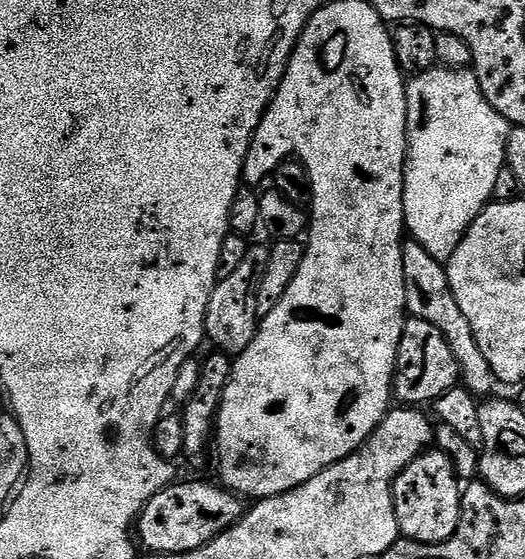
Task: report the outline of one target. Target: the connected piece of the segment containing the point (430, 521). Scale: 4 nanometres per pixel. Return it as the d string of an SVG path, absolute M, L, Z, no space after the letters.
M438 449L422 451L393 483L393 508L398 532L416 543L442 543L451 538L461 516L461 493L453 462Z

